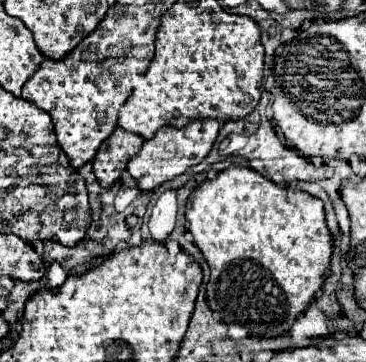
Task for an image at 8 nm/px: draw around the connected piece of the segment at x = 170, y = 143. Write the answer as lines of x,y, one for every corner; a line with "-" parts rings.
194,119
188,123
188,127
162,127
156,131
156,137
144,141
142,149
136,153
136,157
130,159
128,163
128,173
136,179
142,191
152,191
164,181
184,173
188,167
200,163
208,151
212,149
216,137
218,137
220,123
214,119

